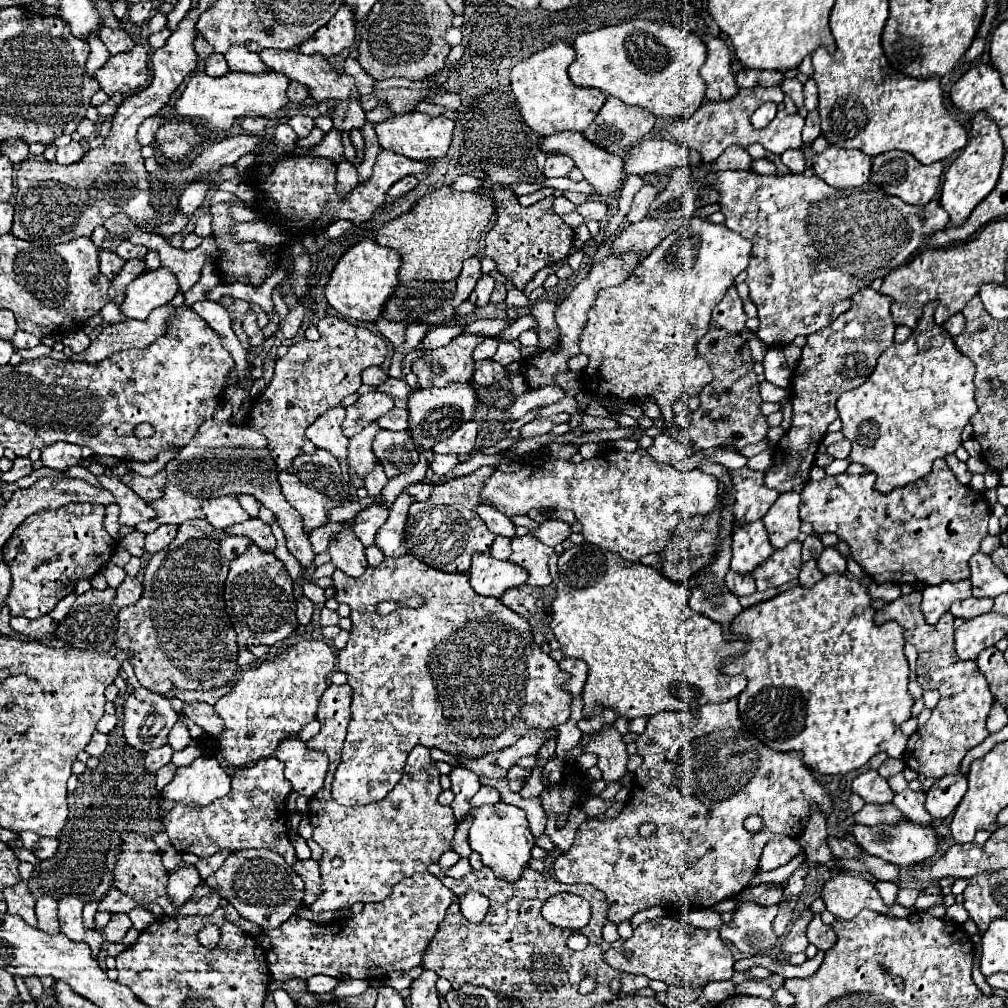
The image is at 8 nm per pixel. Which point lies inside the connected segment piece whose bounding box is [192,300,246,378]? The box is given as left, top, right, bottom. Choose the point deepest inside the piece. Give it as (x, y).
(217, 316)

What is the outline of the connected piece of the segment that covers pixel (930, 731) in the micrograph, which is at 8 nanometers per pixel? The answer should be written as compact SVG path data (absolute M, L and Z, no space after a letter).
M914 590L910 594L902 594L894 602L888 602L886 608L878 610L876 622L882 624L886 620L896 620L904 628L904 638L918 650L916 658L916 674L922 690L938 690L940 702L932 710L930 720L918 728L910 738L904 752L904 764L924 778L938 780L948 774L956 774L962 758L968 750L978 746L986 736L986 718L992 708L994 696L988 688L986 678L980 674L974 660L960 660L954 650L954 616L946 612L938 624L930 626L922 618L920 610L922 594Z

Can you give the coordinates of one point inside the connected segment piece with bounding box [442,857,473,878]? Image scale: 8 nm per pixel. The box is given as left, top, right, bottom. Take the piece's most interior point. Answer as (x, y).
(462, 867)

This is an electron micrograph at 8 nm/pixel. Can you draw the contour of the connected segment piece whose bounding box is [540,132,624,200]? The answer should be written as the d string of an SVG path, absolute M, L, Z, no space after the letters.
M564 132L564 134L554 134L550 138L542 138L542 146L544 152L562 152L568 154L576 166L580 168L580 172L584 174L584 178L590 182L590 186L594 188L596 196L600 196L602 200L620 196L622 184L624 184L624 158L614 156L610 152L604 152L602 148L594 146L592 142L588 142L580 132Z

